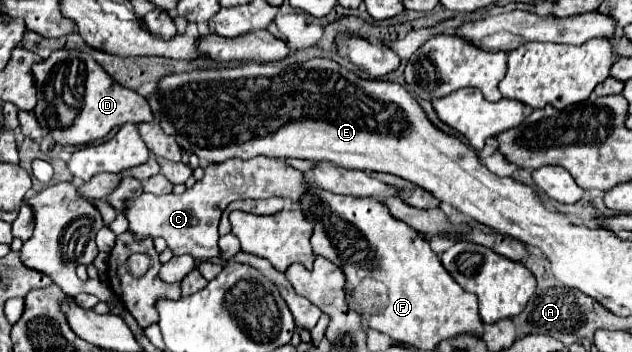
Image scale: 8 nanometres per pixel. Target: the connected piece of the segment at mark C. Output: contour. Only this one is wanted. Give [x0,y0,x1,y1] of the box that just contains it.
[125,158,309,260]

